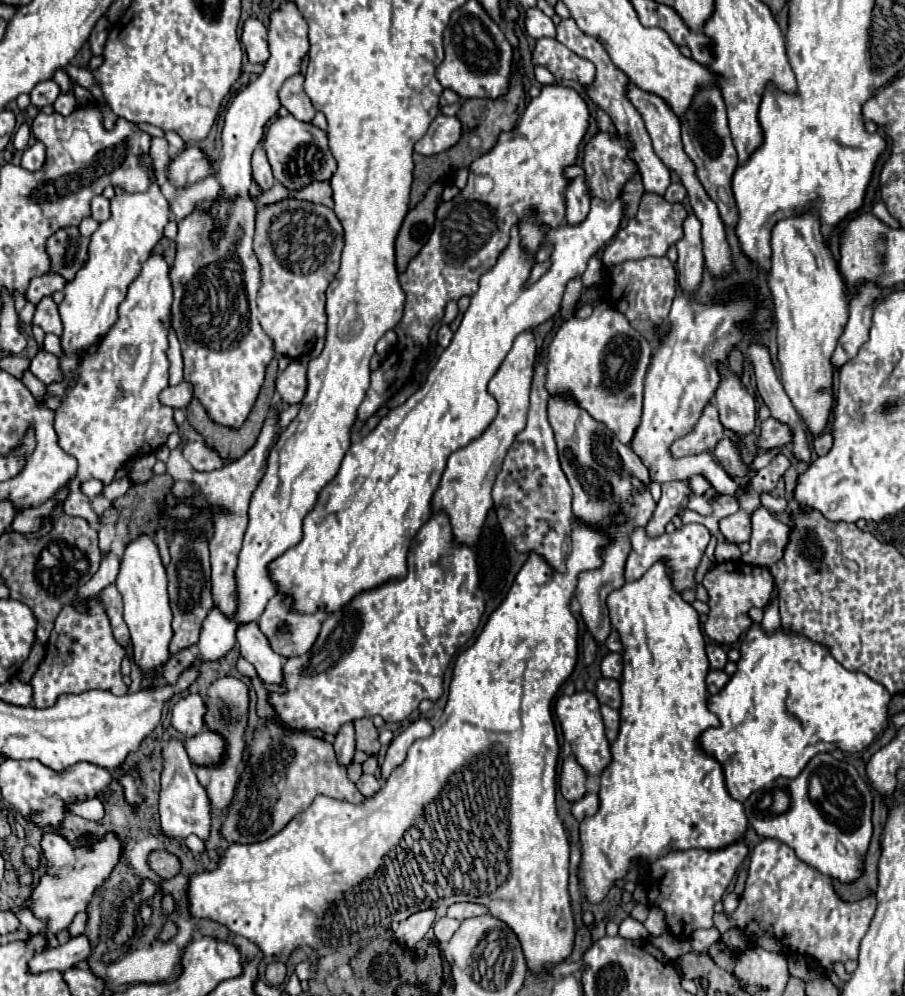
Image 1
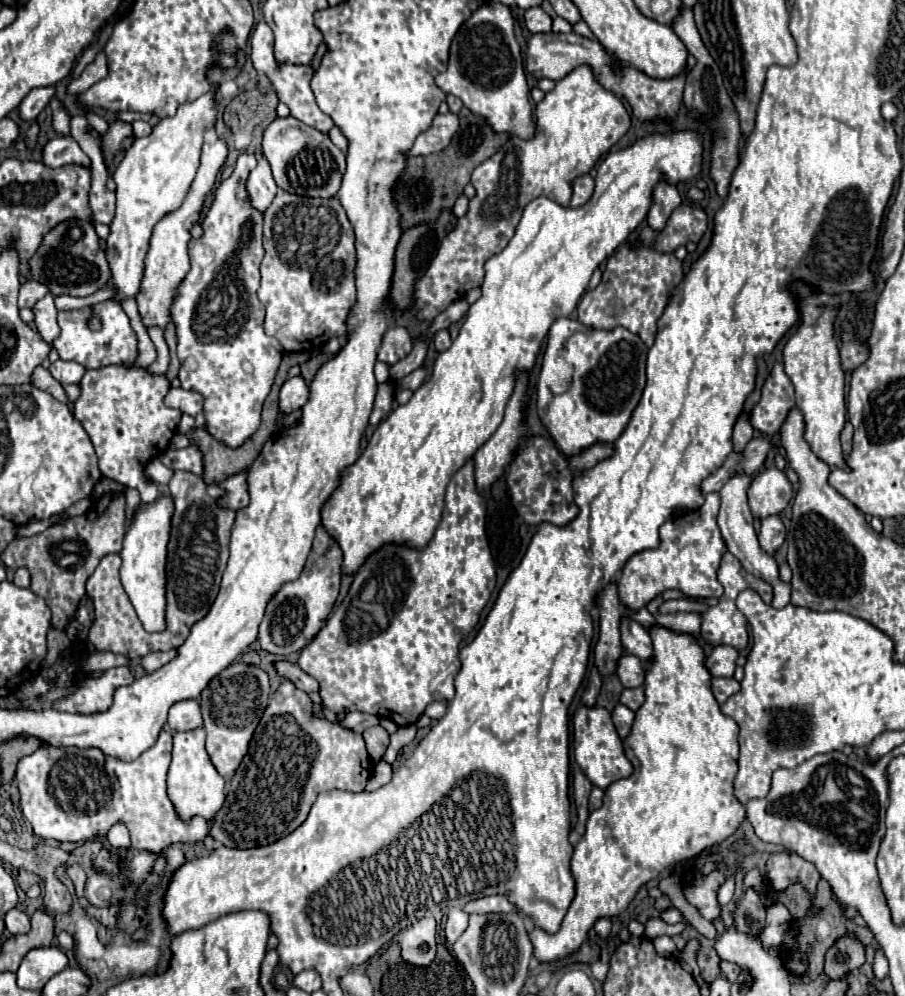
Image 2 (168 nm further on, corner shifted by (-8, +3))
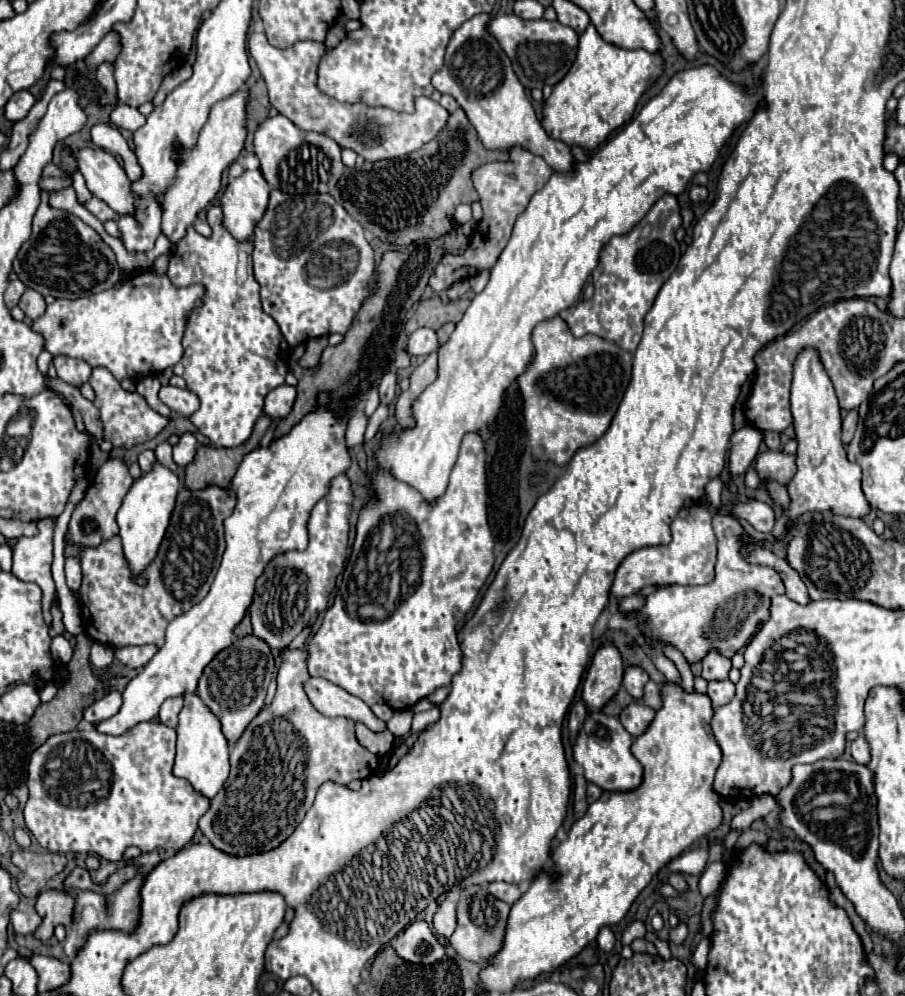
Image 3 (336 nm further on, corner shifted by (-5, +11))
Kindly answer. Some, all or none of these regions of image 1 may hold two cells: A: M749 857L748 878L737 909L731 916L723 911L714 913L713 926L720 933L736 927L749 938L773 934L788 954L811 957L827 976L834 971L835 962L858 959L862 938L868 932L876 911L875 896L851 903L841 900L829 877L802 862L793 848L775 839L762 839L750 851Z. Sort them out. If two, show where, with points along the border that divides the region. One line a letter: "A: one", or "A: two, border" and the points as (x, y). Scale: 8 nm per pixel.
A: one

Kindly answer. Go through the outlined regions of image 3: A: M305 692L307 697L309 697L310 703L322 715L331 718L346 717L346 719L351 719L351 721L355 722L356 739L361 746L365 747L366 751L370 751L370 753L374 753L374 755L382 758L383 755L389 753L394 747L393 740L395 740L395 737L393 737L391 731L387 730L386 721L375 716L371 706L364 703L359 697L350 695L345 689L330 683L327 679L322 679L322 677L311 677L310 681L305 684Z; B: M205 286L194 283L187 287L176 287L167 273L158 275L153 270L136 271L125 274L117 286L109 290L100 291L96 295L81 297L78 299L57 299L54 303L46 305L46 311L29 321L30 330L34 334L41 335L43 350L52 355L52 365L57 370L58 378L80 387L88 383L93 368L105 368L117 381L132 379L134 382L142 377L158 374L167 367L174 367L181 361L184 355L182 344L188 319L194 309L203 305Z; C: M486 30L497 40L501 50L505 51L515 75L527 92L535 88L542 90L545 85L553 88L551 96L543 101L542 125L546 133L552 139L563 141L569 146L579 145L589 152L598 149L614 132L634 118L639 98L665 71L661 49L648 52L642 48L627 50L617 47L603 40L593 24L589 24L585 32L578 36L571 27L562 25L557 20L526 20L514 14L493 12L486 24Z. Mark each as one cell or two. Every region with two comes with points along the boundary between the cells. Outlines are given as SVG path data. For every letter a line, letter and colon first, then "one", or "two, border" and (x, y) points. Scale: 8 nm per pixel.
A: two, border (356, 723), (362, 722), (375, 733), (386, 730)
B: two, border (54, 358), (60, 354), (81, 358), (92, 368)
C: two, border (579, 36), (574, 60), (561, 80), (552, 87)

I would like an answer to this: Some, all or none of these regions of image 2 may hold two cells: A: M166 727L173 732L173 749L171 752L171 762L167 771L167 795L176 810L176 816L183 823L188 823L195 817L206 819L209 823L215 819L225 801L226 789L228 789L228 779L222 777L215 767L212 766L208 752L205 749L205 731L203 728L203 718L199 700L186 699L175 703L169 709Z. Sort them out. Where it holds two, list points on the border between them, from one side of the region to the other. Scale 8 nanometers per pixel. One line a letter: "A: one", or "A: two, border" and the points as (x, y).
A: two, border (202, 727), (198, 726), (185, 731), (173, 732)

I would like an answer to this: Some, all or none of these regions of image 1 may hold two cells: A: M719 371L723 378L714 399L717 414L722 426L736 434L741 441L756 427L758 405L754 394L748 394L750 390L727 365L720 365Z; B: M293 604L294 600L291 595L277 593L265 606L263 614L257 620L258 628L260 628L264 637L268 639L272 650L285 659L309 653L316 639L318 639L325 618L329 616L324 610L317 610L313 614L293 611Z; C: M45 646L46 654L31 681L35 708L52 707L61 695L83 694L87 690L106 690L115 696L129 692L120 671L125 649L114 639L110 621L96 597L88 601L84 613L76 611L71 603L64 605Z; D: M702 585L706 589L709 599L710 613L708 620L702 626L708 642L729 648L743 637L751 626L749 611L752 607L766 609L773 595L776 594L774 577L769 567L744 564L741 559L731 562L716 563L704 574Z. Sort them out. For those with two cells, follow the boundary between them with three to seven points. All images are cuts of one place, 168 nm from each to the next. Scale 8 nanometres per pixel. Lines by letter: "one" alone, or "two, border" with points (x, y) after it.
A: one
B: one
C: one
D: one

